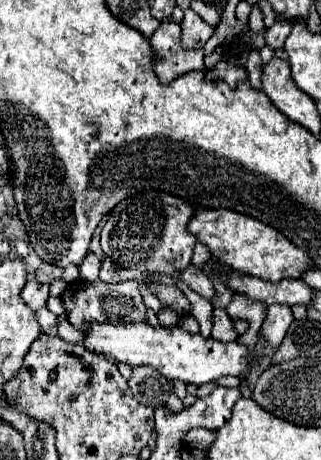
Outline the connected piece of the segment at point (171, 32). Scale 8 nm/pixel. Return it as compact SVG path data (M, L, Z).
M163 18L159 28L153 32L151 46L157 52L155 72L161 82L171 82L185 72L201 70L203 48L183 48L181 46L181 22L173 18Z

